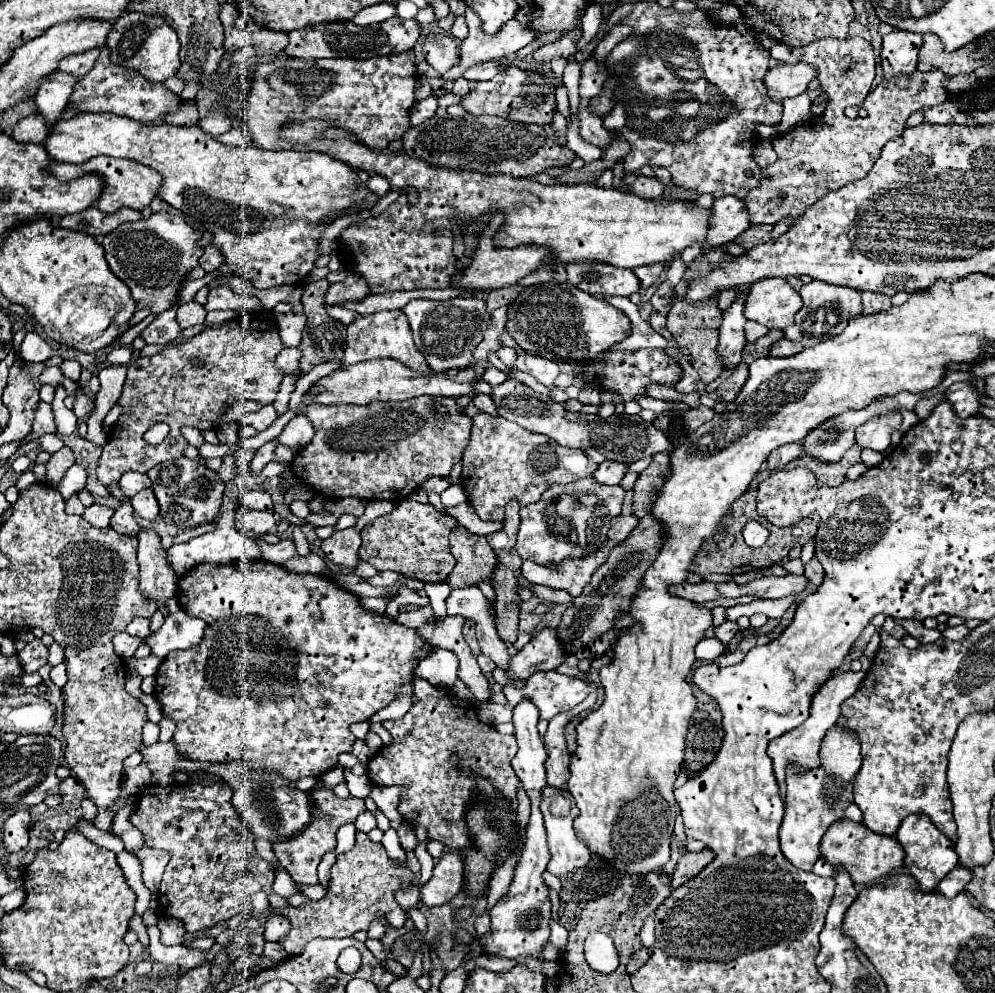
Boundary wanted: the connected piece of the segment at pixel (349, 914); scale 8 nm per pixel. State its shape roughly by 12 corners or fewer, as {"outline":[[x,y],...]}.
{"outline":[[357,831],[331,869],[325,899],[293,913],[281,941],[299,955],[309,939],[367,931],[381,903],[401,929],[395,901],[409,865]]}

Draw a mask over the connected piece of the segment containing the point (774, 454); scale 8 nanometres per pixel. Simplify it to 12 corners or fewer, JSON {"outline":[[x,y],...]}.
{"outline":[[801,441],[777,447],[767,457],[767,469],[775,471],[803,455]]}

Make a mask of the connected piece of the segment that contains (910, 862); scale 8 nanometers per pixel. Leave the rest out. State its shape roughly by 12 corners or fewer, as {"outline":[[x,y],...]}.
{"outline":[[929,817],[897,829],[905,867],[925,893],[959,865]]}

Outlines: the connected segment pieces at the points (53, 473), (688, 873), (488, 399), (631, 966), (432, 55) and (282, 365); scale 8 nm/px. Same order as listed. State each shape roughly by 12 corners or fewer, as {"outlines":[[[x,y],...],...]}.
{"outlines":[[[61,447],[47,463],[47,483],[53,487],[75,463],[69,447]],[[711,849],[685,853],[671,875],[671,885],[681,887],[707,863]],[[475,395],[479,411],[497,415],[491,395]],[[644,946],[632,955],[627,965],[630,975],[642,967],[650,957]],[[429,33],[423,43],[427,63],[445,73],[459,63],[449,35]],[[283,349],[275,363],[283,375],[299,377],[297,349]]]}

